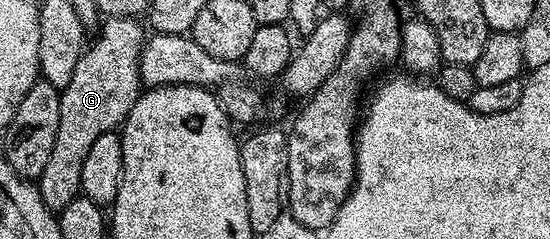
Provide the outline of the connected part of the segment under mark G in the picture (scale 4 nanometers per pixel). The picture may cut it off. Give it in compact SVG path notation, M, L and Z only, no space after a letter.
M112 16L105 23L97 29L98 37L89 41L80 62L76 62L72 82L61 89L56 143L52 145L44 174L36 181L44 202L55 214L81 193L80 170L84 170L84 158L88 158L92 142L96 142L100 134L121 129L144 88L138 69L144 43L139 21L129 16Z

